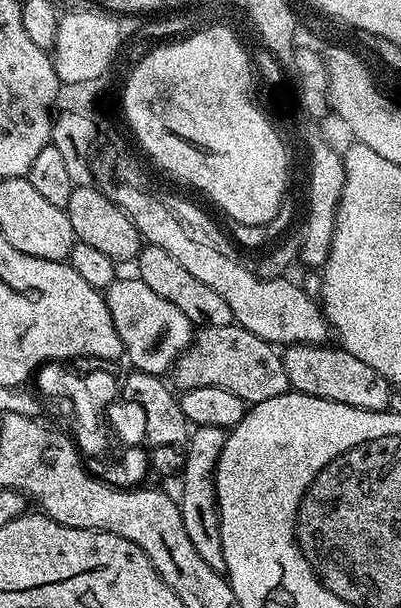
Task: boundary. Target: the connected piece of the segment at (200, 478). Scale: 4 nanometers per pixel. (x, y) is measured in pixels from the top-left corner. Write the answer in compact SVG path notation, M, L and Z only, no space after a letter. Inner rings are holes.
M197 427L190 432L187 440L187 456L181 472L183 484L179 487L179 495L177 494L181 521L185 521L185 533L189 536L189 541L193 541L193 549L197 549L201 561L205 561L205 565L209 565L209 569L220 573L226 572L227 566L225 565L225 549L221 545L221 521L219 520L219 502L215 488L215 470L219 464L221 453L225 449L227 437L228 432L222 427Z

